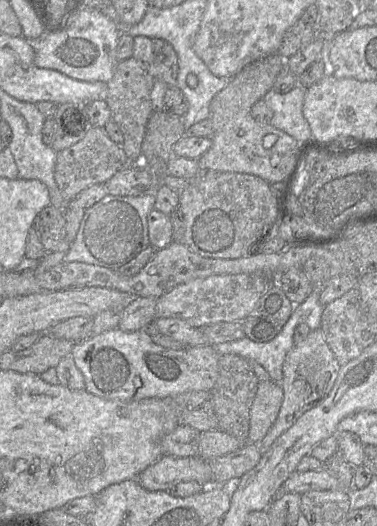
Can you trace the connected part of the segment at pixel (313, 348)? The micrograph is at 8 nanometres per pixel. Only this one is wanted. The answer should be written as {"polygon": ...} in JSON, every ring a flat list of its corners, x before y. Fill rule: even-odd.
{"polygon":[[322,329,311,330,306,339,295,345,286,355,283,363,283,402,275,423,265,437,258,442,257,448,263,455,277,438,289,430,306,412,322,403,334,387,341,365,328,346]]}

